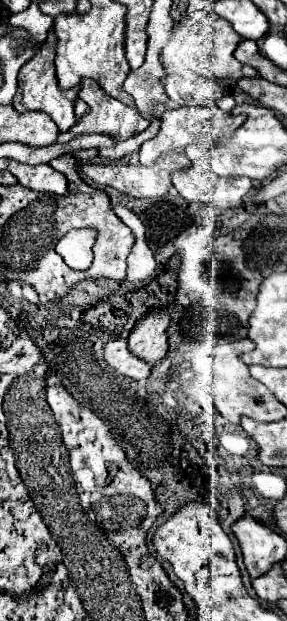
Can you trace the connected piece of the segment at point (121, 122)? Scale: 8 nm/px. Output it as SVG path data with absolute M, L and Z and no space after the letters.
M84 79L80 83L78 95L88 103L90 113L80 117L78 123L70 129L70 133L76 137L100 133L124 141L150 125L150 121L144 119L136 107L122 105L114 97L108 97L108 93L104 93L104 89L96 85L96 81Z

